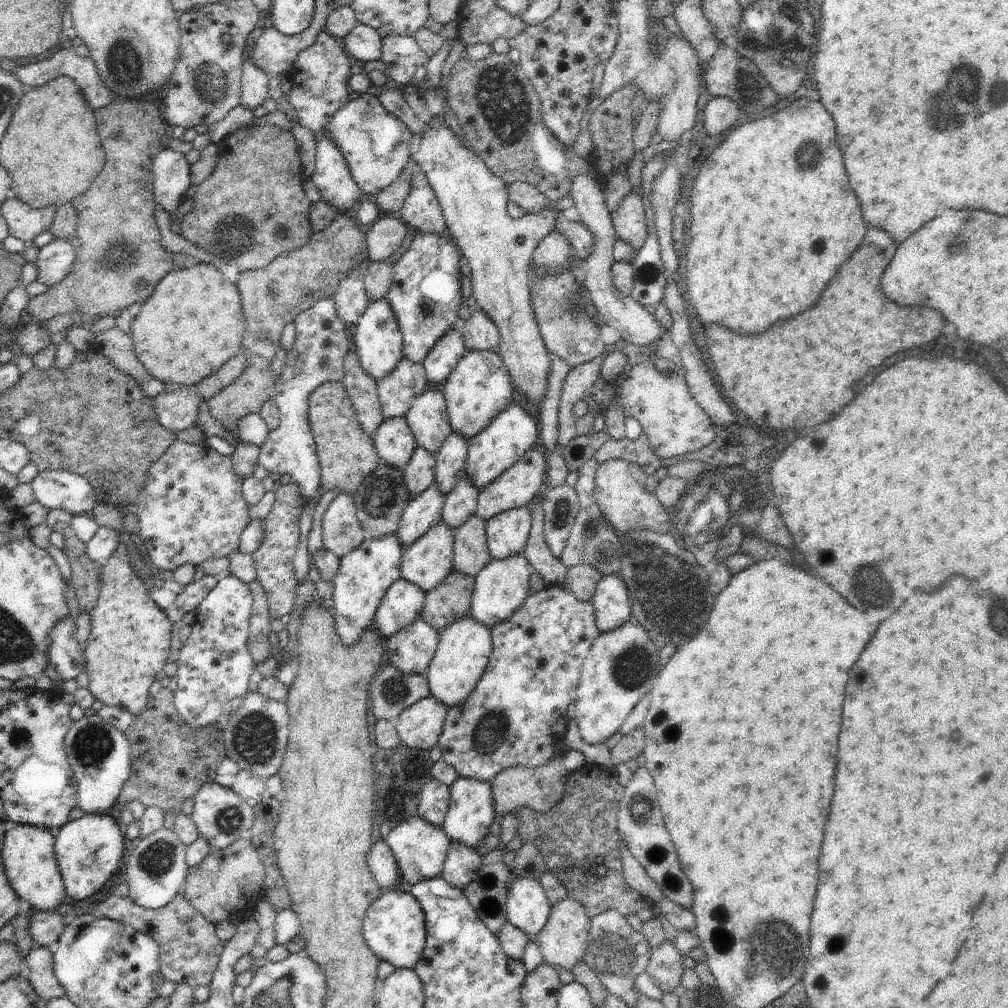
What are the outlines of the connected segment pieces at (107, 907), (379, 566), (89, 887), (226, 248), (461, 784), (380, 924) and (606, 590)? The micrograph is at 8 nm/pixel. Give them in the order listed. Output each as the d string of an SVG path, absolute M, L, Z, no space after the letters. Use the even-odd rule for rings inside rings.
M181 894L159 909L147 909L136 904L129 896L110 896L93 909L98 918L109 918L130 925L133 929L148 933L159 946L160 972L166 981L187 984L197 989L209 986L224 944L217 937L217 927L208 923L203 914L194 908Z
M397 534L364 541L356 550L343 556L334 577L334 591L330 607L334 628L340 642L347 647L358 644L361 636L373 625L373 618L387 590L400 579L403 555Z
M85 814L56 831L54 850L68 900L86 900L110 880L124 854L124 840L119 824L104 814Z
M246 125L226 137L228 150L222 154L214 172L197 186L192 209L182 220L181 235L205 251L216 255L212 265L221 268L236 264L240 272L267 267L280 253L291 252L305 245L313 235L308 212L312 203L306 197L304 183L308 180L299 160L297 138L278 125L259 127Z
M459 776L449 786L449 791L449 807L441 827L449 836L450 842L460 843L475 850L490 833L490 825L494 824L496 816L491 783Z
M390 891L367 908L361 931L368 948L381 961L389 962L396 969L413 970L425 947L425 912L410 893Z
M608 575L597 582L592 603L601 633L615 631L632 620L629 590L619 575Z

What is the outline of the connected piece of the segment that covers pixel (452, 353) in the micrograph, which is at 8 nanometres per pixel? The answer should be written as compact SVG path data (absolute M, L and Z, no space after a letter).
M454 326L432 347L422 364L428 387L441 388L466 353L459 326Z

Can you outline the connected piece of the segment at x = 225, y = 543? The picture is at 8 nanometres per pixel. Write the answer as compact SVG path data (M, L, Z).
M176 438L176 440L164 451L164 454L161 454L161 457L157 458L150 465L149 471L147 472L145 485L138 496L138 501L136 502L136 514L140 525L140 531L136 537L136 541L142 545L144 544L145 552L148 553L150 560L158 569L171 570L172 572L179 569L182 565L194 565L198 568L208 559L229 557L234 551L238 550L239 542L241 541L241 534L251 521L250 517L248 517L250 516L248 513L250 506L243 497L241 491L242 485L243 478L235 471L235 466L233 465L231 456L222 456L207 444L200 446L199 444L185 443Z

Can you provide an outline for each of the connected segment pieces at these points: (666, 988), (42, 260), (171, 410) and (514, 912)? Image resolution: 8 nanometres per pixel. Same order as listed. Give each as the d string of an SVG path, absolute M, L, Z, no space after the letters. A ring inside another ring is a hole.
M664 941L651 952L649 963L645 968L653 982L664 993L674 992L680 986L680 976L685 966L681 952L670 941Z
M54 239L39 250L34 264L37 268L36 281L48 287L62 282L75 264L75 250L72 242Z
M186 387L167 394L162 391L153 397L153 407L157 421L162 428L177 432L195 425L197 419L197 406L202 402L202 396L195 397L187 392Z
M514 879L507 894L507 921L534 938L547 923L552 904L539 881Z

